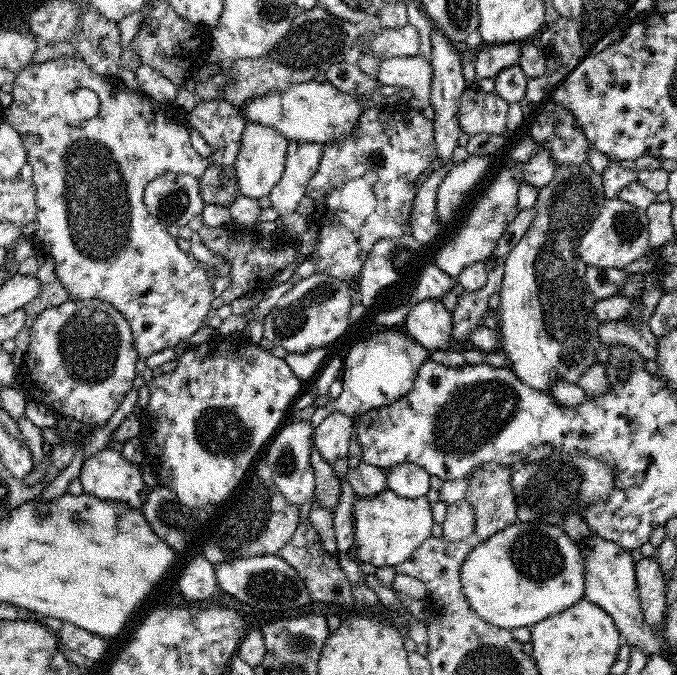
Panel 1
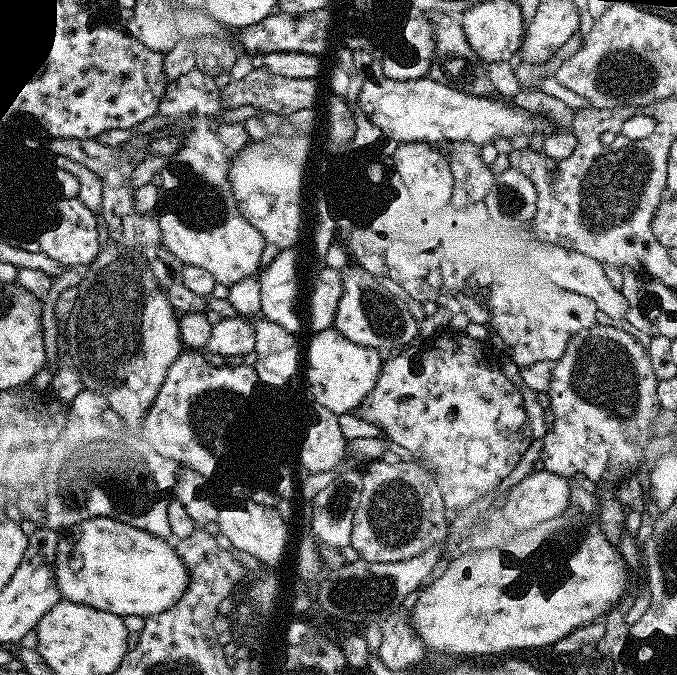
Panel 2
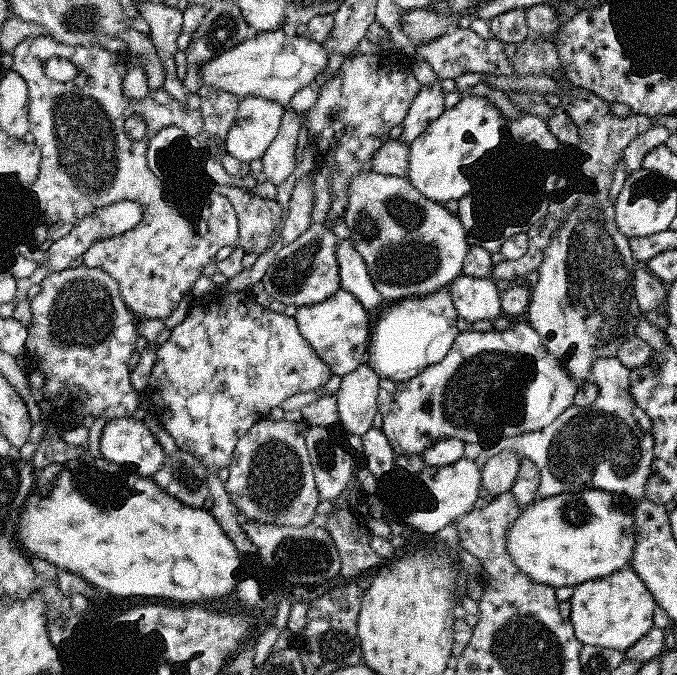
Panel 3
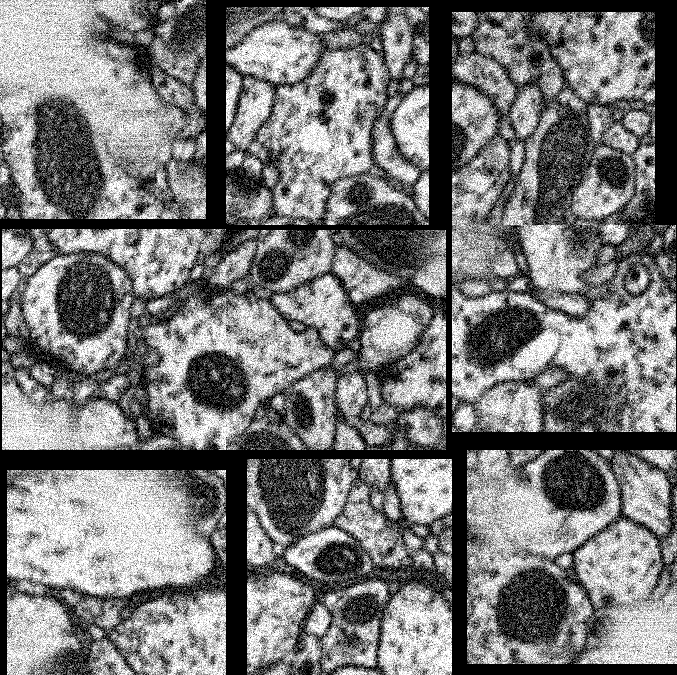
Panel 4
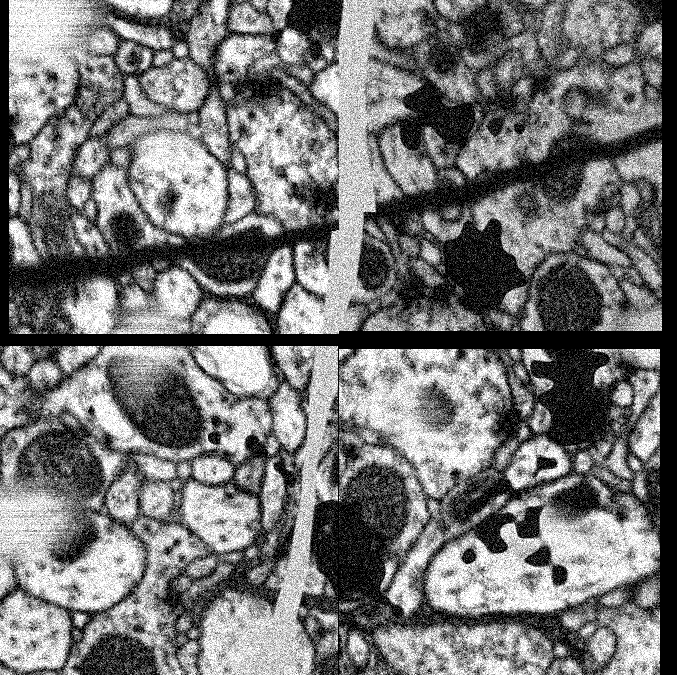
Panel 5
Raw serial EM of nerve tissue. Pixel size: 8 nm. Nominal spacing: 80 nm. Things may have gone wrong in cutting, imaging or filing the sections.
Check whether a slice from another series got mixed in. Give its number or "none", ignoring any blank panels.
none

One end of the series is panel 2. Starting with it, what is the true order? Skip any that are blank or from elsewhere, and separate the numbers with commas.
2, 3, 5, 1, 4

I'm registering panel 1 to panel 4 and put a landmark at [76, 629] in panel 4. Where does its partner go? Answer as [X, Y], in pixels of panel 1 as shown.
[63, 662]

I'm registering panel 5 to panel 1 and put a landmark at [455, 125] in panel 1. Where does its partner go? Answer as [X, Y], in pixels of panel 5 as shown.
[202, 101]

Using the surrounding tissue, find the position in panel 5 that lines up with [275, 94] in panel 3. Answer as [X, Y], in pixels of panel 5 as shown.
[383, 126]

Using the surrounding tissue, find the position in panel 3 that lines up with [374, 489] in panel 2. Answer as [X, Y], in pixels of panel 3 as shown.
[298, 448]

